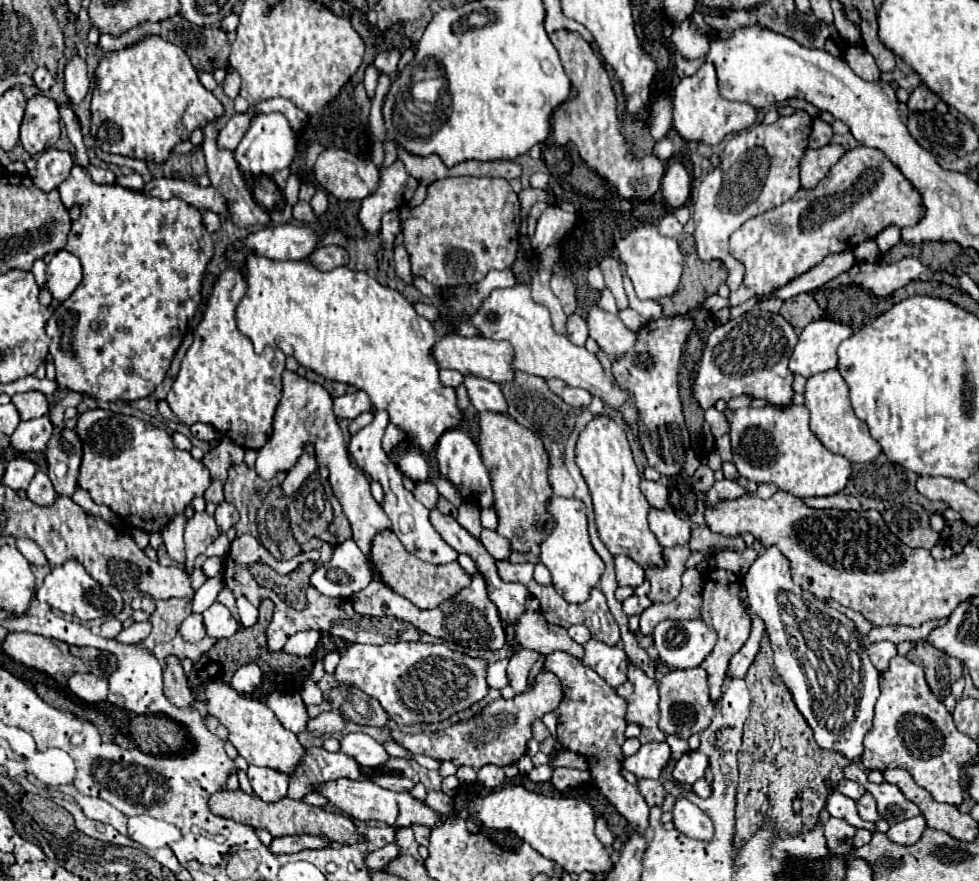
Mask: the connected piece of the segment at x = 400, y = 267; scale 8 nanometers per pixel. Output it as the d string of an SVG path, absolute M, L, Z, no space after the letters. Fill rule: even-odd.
M396 247L394 249L394 265L396 265L396 275L404 281L404 283L412 283L412 271L410 271L410 257L406 253L404 247Z

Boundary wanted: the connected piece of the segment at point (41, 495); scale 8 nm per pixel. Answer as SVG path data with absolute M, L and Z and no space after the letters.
M38 471L38 473L34 475L32 483L30 483L28 489L26 489L26 495L28 495L28 499L34 501L36 505L52 505L54 499L58 497L56 491L54 491L54 487L52 487L52 483L50 483L50 479L48 479L48 475L42 473L42 471Z

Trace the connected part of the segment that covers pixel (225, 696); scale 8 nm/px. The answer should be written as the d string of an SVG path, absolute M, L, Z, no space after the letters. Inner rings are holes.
M212 679L204 685L204 695L206 695L206 711L208 715L216 717L226 729L228 729L228 739L236 747L238 755L242 755L250 765L260 765L260 767L272 767L284 773L292 773L298 761L304 755L304 747L298 743L296 735L288 729L282 727L282 723L276 719L276 715L258 699L246 697L244 693L238 693L234 687L220 679Z

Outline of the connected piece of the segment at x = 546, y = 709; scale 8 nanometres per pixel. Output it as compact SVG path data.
M542 669L538 671L538 675L534 677L532 681L532 687L528 687L524 693L518 693L514 695L514 699L496 699L492 701L490 705L486 705L482 709L480 715L474 715L472 719L468 721L460 721L444 731L436 731L436 733L426 733L426 731L420 731L420 733L404 733L404 731L390 731L390 737L410 749L412 753L426 753L428 757L432 759L438 759L438 761L452 761L454 765L470 765L472 769L480 769L488 763L494 763L494 765L512 765L516 763L528 749L528 741L532 739L532 733L530 733L530 725L536 721L536 719L542 719L546 713L552 713L558 709L558 701L562 701L562 685L558 685L558 677L554 677L554 673L550 673L548 669Z

